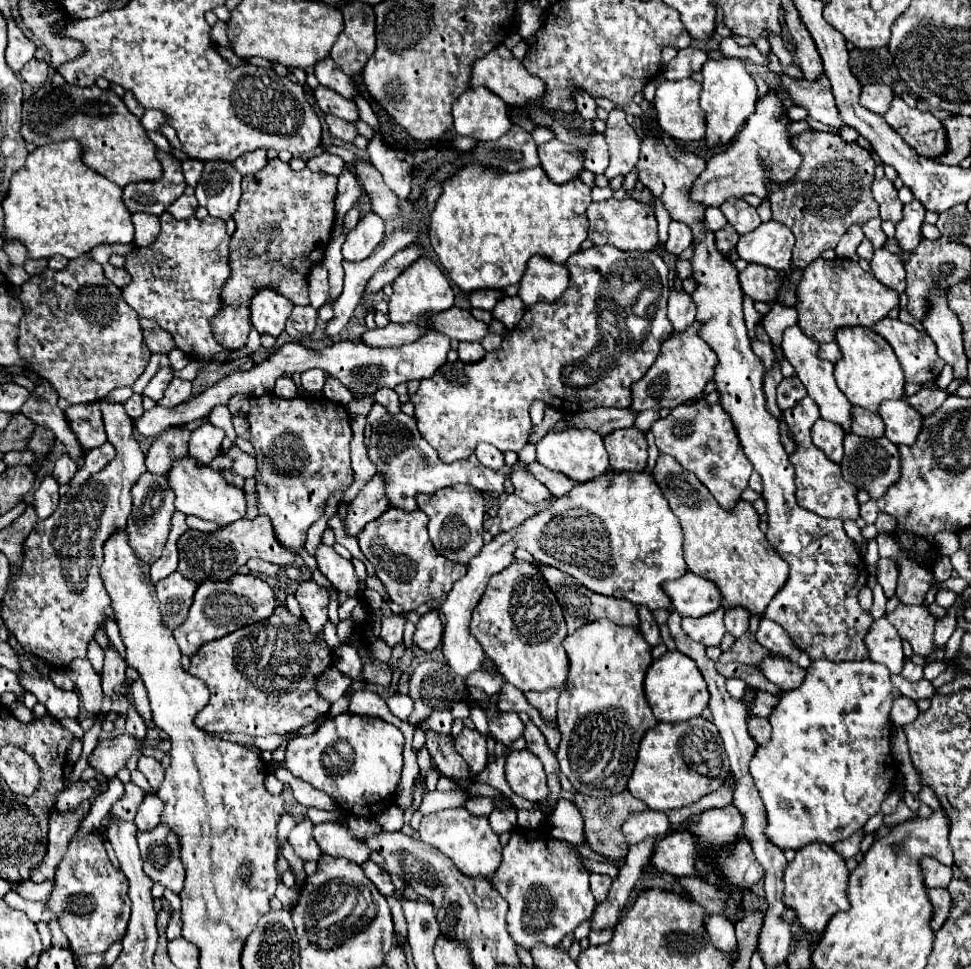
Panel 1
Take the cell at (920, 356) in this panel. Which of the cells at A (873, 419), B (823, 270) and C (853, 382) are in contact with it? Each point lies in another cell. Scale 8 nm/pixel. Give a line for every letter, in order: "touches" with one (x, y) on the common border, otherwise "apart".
A: apart
B: touches (880, 320)
C: touches (892, 352)

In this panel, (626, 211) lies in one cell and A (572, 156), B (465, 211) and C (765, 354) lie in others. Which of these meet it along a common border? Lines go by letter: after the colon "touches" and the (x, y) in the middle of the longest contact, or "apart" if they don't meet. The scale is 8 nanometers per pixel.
A: apart
B: touches (587, 219)
C: apart

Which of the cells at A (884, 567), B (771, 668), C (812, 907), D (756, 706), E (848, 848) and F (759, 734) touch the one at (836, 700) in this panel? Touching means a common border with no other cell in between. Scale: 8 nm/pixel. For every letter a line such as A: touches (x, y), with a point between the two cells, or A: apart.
A: apart
B: touches (798, 685)
C: touches (813, 842)
D: touches (773, 706)
E: touches (845, 839)
F: touches (771, 733)

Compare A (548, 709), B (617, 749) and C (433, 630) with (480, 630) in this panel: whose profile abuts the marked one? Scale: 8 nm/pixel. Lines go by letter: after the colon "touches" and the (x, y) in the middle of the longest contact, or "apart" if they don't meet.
A: touches (541, 691)
B: touches (568, 664)
C: apart

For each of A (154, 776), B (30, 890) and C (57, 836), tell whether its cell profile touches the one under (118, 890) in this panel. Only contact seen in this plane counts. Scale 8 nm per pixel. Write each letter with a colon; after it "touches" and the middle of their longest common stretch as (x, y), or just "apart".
A: apart
B: touches (35, 900)
C: touches (64, 855)

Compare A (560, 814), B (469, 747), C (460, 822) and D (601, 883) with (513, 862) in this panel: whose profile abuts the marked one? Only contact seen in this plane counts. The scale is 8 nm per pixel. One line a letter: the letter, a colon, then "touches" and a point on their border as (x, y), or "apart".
A: touches (556, 837)
B: apart
C: touches (500, 862)
D: touches (590, 889)

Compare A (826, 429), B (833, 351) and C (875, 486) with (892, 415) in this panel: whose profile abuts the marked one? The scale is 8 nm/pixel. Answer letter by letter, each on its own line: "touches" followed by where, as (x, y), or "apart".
A: apart
B: apart
C: touches (890, 440)

